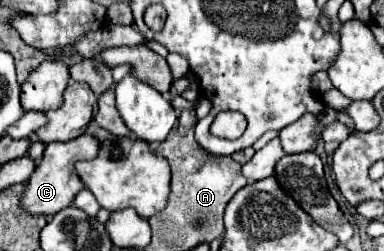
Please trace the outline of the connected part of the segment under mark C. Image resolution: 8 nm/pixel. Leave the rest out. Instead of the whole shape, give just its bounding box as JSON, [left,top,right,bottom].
[20,135,98,215]

